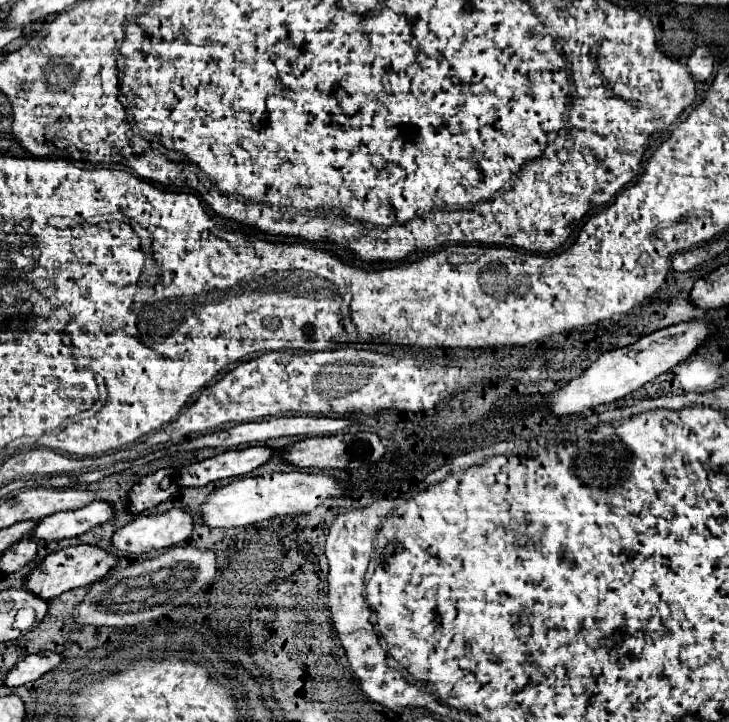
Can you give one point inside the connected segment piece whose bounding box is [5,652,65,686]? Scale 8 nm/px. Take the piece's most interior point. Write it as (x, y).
(33, 667)

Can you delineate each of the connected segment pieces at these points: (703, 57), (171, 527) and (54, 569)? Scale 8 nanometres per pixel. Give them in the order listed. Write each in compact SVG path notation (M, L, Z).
M701 46L701 48L697 48L691 56L689 56L689 62L687 62L687 66L689 66L689 72L693 74L693 78L697 80L697 82L705 82L709 76L711 76L711 72L713 72L713 54L709 52L709 48L705 48L705 46Z
M171 508L163 514L137 516L113 534L113 546L129 552L149 552L155 548L185 542L193 532L193 514L187 508Z
M79 544L79 546L67 546L53 554L49 554L27 578L27 590L31 590L37 596L43 596L45 600L57 598L59 594L75 588L91 586L99 580L103 580L109 572L109 568L115 568L119 558L115 554L109 554L107 550L91 544Z

